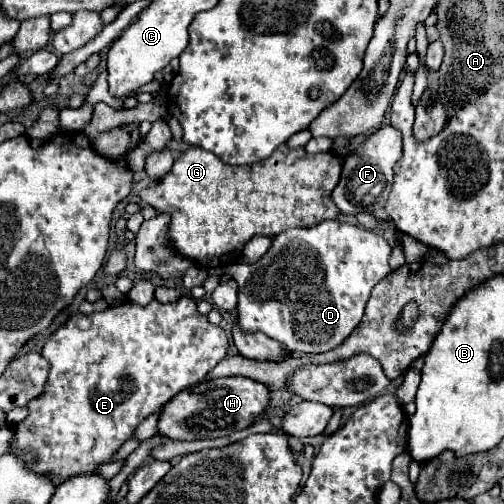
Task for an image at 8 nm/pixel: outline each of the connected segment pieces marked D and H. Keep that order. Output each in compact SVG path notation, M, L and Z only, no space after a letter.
M323 221L323 223L317 223L315 227L307 227L307 229L289 229L281 235L277 235L273 239L273 245L271 249L257 261L257 263L233 263L225 269L225 273L229 273L237 285L239 285L239 303L237 303L237 323L243 331L247 333L255 333L255 331L261 331L265 333L267 337L279 341L287 351L291 353L325 353L325 351L331 351L335 347L339 347L347 337L349 333L357 327L357 323L361 321L363 317L363 309L367 305L367 299L369 299L369 293L371 289L385 277L389 275L391 267L389 267L389 255L391 255L391 245L377 233L373 231L367 231L363 227L355 227L355 225L349 225L349 223L341 223L341 221Z
M223 377L211 379L195 385L189 393L181 391L175 395L161 411L159 417L159 433L169 439L215 439L231 435L239 429L247 429L255 421L261 419L269 405L269 387L249 379L249 377Z

